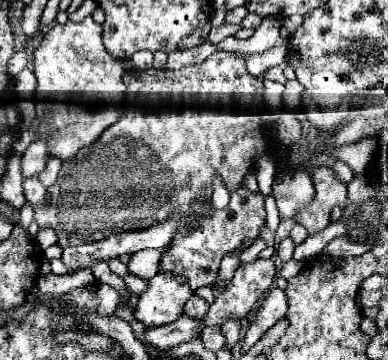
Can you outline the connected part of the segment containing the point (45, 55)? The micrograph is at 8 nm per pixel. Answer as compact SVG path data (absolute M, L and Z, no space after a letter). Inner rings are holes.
M92 16L82 22L56 24L44 34L38 48L34 50L34 74L38 80L38 96L64 98L70 94L124 94L126 86L122 82L124 66L120 60L108 54L102 44L102 24Z

